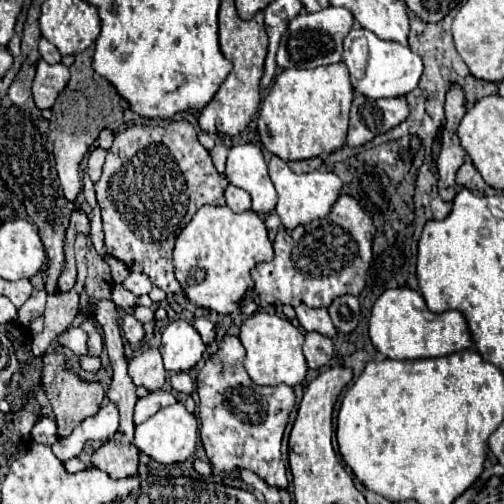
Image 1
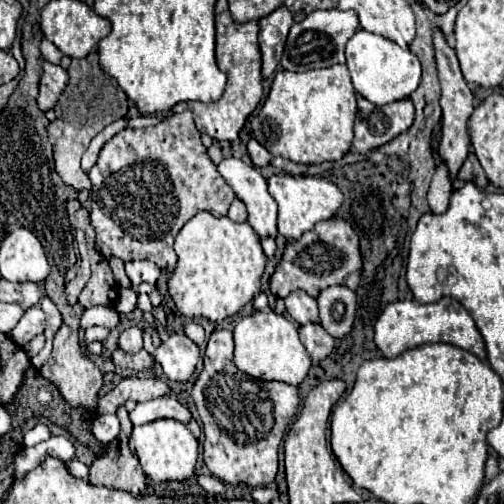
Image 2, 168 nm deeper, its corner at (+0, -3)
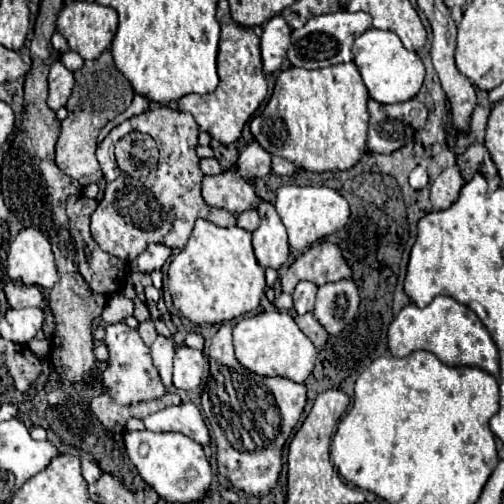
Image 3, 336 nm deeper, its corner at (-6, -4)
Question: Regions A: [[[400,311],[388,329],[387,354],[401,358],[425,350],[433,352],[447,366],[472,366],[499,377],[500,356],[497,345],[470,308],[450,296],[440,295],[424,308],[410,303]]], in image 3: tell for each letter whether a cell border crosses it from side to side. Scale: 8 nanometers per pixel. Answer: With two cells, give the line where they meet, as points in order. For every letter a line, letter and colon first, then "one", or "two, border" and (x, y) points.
A: one

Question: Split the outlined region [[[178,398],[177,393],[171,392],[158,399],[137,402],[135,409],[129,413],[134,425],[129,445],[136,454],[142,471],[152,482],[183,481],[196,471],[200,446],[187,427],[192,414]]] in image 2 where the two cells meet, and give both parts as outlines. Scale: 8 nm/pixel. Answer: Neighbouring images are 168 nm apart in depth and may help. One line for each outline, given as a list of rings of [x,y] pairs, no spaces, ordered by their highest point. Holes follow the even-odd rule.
[[[171,392],[158,399],[137,402],[135,409],[129,413],[131,423],[139,426],[157,419],[177,419],[187,424],[192,419],[192,414],[187,407],[180,403],[178,398],[177,393]]]
[[[157,419],[134,426],[129,438],[129,445],[149,481],[183,481],[196,471],[200,447],[197,441],[186,423],[177,419]]]

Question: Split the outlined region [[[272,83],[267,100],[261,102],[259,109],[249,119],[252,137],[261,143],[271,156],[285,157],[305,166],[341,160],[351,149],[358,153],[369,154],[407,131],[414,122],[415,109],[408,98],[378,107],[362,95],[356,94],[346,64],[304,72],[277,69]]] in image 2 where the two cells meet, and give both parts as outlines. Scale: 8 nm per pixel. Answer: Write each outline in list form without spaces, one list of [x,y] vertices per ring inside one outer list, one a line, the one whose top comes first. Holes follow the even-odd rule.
[[[346,64],[293,72],[277,69],[267,100],[252,115],[250,125],[255,138],[271,156],[285,157],[305,166],[338,161],[352,149],[354,123],[357,116],[356,92]]]
[[[356,94],[356,104],[358,111],[354,123],[352,149],[358,153],[369,154],[373,150],[377,150],[413,125],[415,109],[412,101],[408,98],[378,107],[378,105],[373,105],[373,103],[367,101],[362,95]]]

